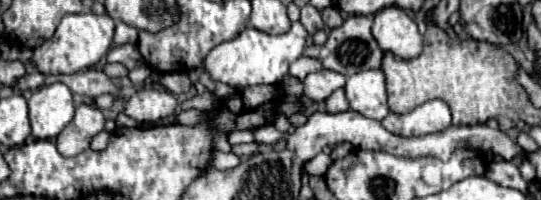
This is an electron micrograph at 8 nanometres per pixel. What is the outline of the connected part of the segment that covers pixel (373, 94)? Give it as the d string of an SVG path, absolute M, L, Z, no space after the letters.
M362 70L354 76L348 76L344 90L354 112L360 112L372 120L382 120L390 114L382 70Z

